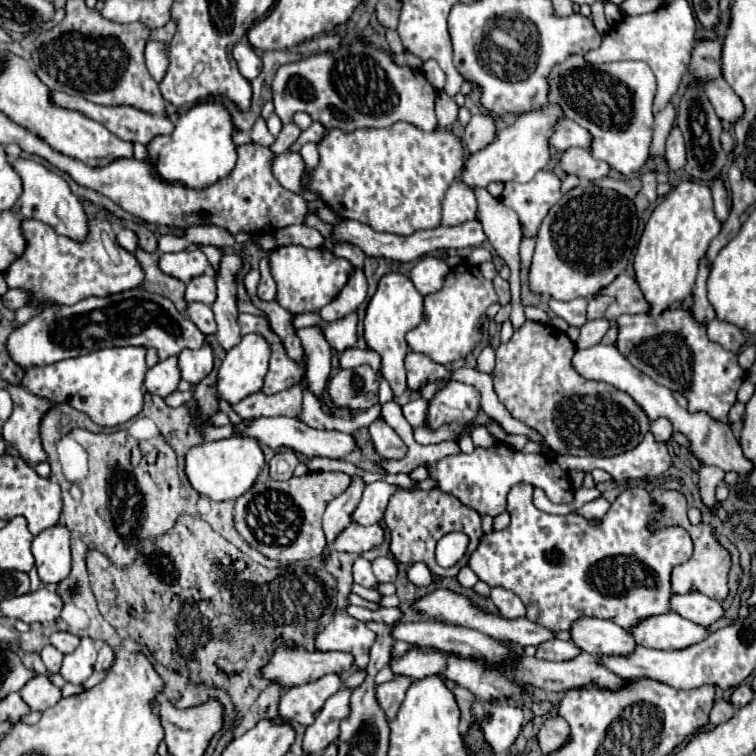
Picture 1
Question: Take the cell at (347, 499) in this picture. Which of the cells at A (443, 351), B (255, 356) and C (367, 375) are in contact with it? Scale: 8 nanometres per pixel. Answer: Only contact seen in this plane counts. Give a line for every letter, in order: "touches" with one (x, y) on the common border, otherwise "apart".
A: apart
B: apart
C: apart

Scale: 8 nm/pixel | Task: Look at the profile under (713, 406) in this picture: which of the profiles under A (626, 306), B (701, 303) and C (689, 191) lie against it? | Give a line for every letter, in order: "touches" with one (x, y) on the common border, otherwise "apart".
A: touches (632, 313)
B: touches (696, 318)
C: touches (662, 310)

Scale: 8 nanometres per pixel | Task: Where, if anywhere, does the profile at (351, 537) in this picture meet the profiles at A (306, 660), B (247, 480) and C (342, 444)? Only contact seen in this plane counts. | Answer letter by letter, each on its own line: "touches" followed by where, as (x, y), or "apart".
A: apart
B: apart
C: apart

